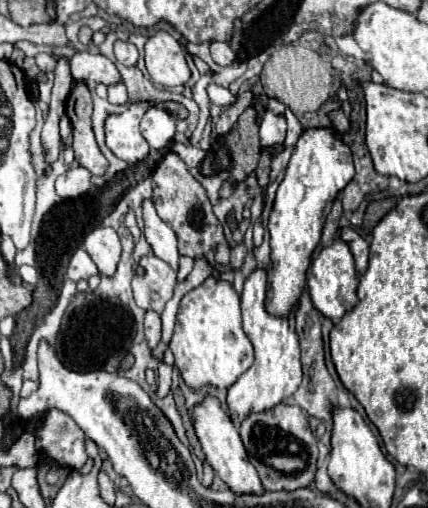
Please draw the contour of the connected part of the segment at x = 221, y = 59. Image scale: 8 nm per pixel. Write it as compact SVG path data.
M213 42L211 44L211 56L219 66L229 66L237 58L235 52L229 48L229 44L223 44L223 42Z

